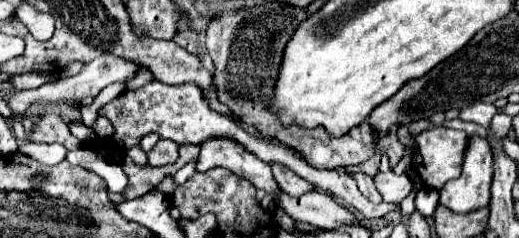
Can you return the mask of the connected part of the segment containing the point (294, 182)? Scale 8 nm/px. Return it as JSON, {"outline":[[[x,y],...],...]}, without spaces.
{"outline":[[[271,165],[271,169],[273,169],[273,177],[279,183],[279,187],[291,197],[301,197],[303,193],[309,193],[315,189],[309,181],[303,181],[299,175],[291,173],[291,169],[283,165]]]}

